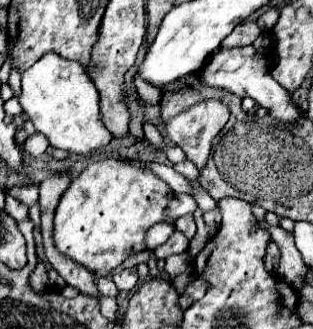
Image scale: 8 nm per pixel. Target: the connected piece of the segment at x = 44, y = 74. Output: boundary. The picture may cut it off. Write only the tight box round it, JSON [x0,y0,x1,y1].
[19,51,111,155]

